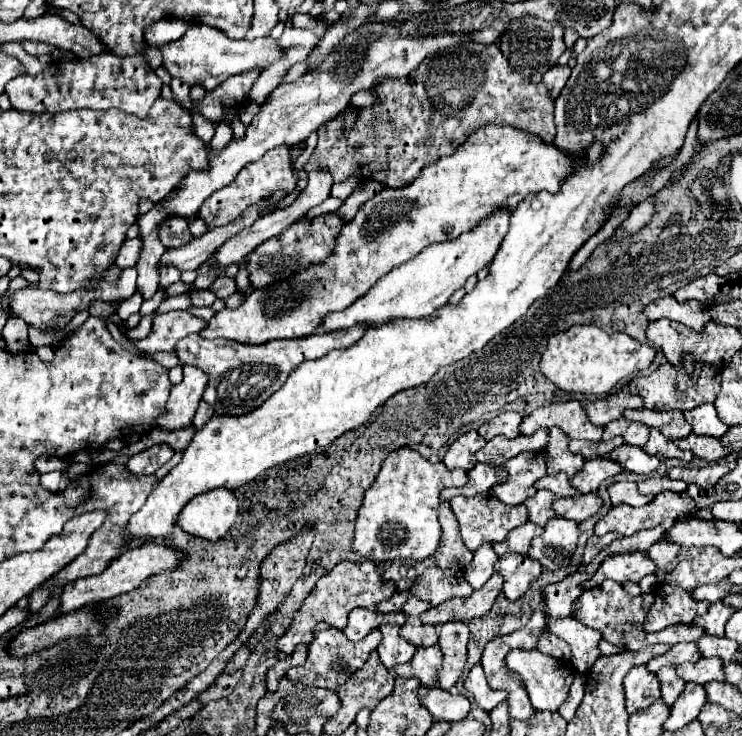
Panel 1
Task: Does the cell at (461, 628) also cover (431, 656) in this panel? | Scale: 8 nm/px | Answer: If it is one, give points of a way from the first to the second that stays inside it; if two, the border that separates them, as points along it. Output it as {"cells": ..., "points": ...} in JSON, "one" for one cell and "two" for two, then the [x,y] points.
{"cells":"two","points":[[438,643],[441,652],[444,656],[441,669],[438,673],[438,685]]}

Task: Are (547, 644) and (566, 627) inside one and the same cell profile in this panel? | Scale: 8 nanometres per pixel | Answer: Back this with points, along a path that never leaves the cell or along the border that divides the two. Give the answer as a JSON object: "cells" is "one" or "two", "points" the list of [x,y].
{"cells":"two","points":[[548,627],[550,627],[550,631],[555,636],[557,636],[557,638],[562,638],[571,647],[572,658],[570,659],[570,661]]}

